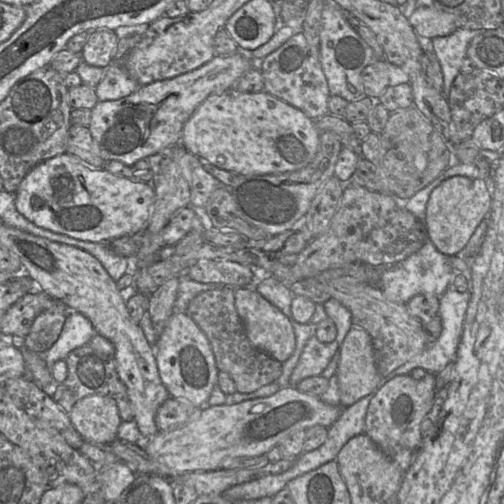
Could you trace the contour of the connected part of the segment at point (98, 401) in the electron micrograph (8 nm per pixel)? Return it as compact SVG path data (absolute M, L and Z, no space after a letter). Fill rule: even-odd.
M105 395L78 400L68 415L84 440L98 444L109 445L114 441L122 422L115 400Z

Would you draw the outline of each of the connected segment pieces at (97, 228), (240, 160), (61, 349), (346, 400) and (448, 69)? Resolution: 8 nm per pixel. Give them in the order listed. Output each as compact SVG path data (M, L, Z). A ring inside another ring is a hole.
M66 152L33 167L14 193L16 210L36 226L95 243L109 243L143 231L154 200L150 183L134 182L103 168L92 168Z
M233 87L208 96L194 111L182 130L180 143L193 155L236 175L279 174L307 166L319 148L320 131L301 110L266 91L243 93Z
M68 310L56 342L48 350L37 353L51 372L55 362L65 360L71 351L88 344L95 334L96 331L87 317L77 311Z
M353 325L339 349L339 362L335 376L340 390L340 407L346 408L371 394L380 384L383 376L379 373L370 335L361 327Z
M457 28L450 35L431 39L433 51L443 73L442 94L447 100L454 79L461 73L460 68L463 60L467 57L466 52L470 41L485 30Z

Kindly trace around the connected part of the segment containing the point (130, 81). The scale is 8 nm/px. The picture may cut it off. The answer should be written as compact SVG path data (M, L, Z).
M125 59L123 62L112 62L107 68L104 78L95 87L99 101L118 100L137 91L141 86L127 72Z

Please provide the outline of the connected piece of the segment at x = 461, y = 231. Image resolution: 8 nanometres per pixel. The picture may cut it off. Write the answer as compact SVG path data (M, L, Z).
M453 176L443 181L430 194L426 207L425 225L428 239L430 239L438 251L453 256L460 252L468 243L482 220L488 216L492 207L492 188L486 181L480 178L465 176Z

